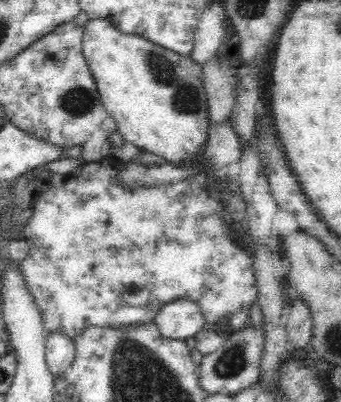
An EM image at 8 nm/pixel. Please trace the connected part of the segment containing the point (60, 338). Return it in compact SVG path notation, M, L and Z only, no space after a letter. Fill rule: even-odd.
M63 329L45 333L45 355L53 377L63 374L73 363L76 349L76 337L69 336Z

